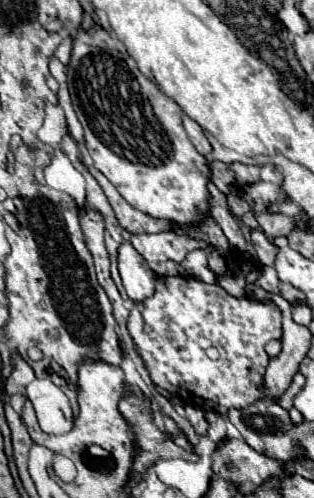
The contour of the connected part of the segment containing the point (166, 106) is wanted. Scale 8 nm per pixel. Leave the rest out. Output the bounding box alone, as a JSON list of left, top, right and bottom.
[66,28,212,226]

